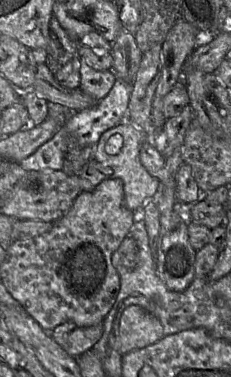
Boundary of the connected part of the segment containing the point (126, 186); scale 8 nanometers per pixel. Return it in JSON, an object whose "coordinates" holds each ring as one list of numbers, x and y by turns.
{"coordinates":[[129,121,105,131,96,145,93,153,81,169,79,184,81,191,91,192,102,181,107,179,120,179,124,191,125,206,132,212,139,211,149,200,157,195,159,181,151,176,140,162,140,148,149,139,149,135]]}

